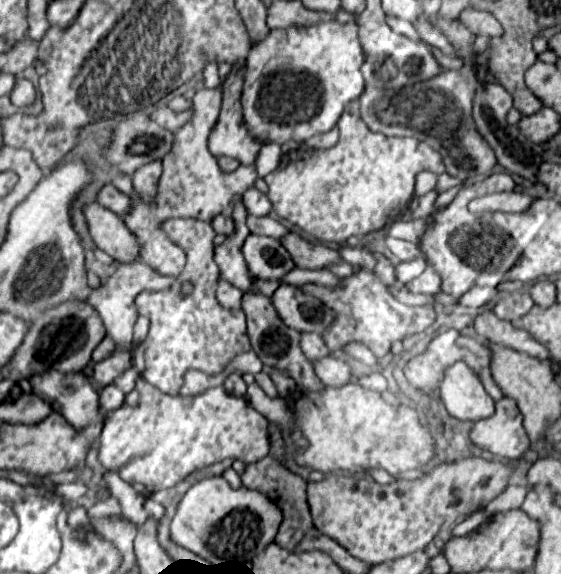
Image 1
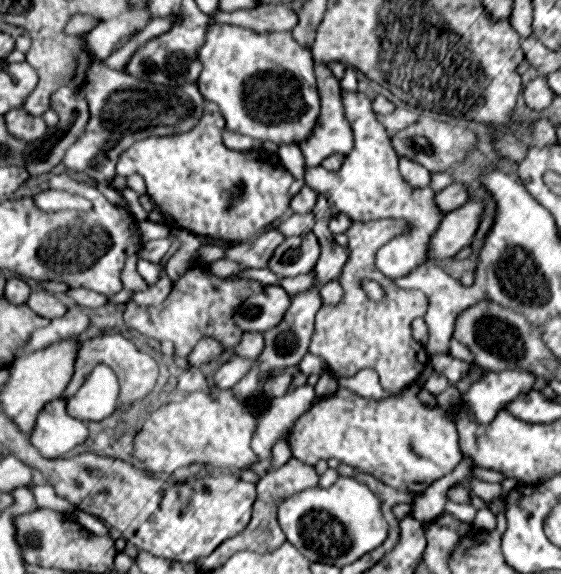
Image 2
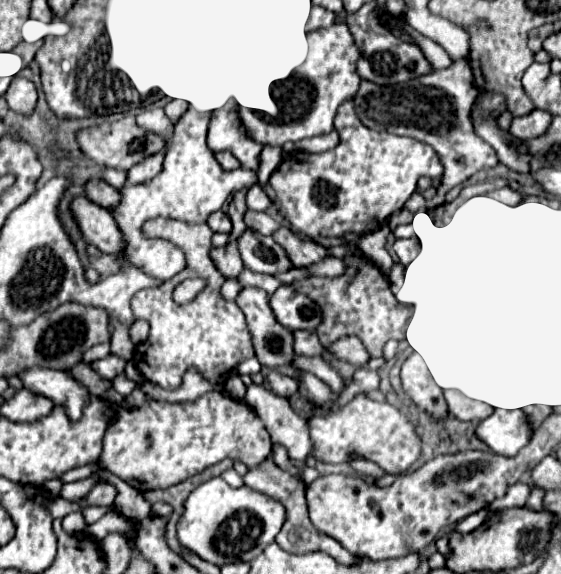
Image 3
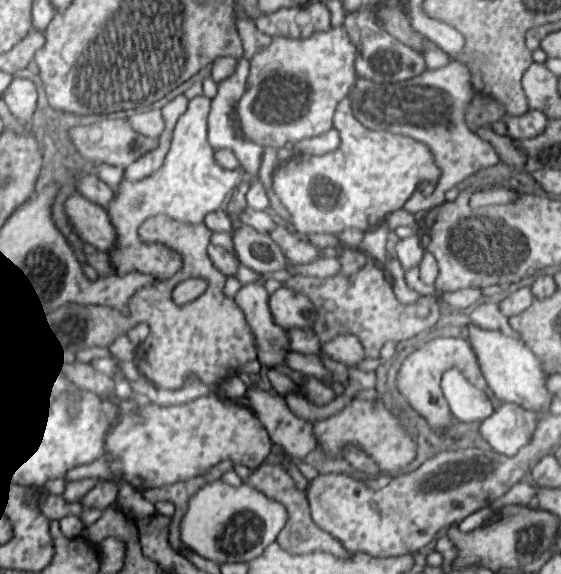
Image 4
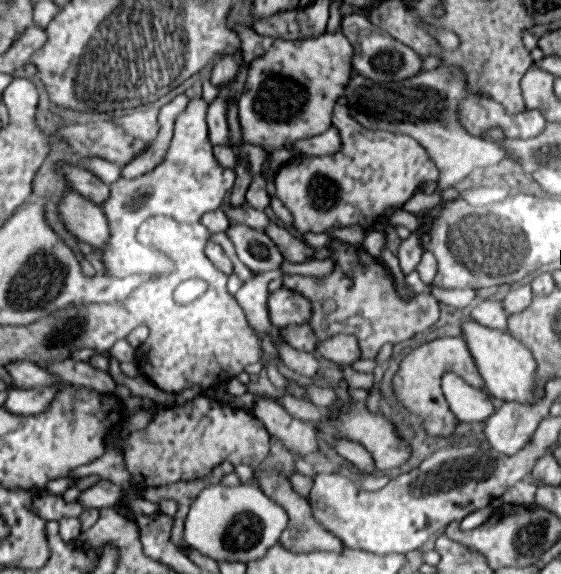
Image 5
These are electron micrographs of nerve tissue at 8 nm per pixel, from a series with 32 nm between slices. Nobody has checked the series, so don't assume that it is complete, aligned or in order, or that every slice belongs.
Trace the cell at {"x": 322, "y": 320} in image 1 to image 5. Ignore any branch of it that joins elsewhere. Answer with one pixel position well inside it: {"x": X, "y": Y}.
{"x": 286, "y": 308}

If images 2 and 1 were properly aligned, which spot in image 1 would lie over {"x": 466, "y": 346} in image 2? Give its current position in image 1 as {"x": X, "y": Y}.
{"x": 94, "y": 346}

